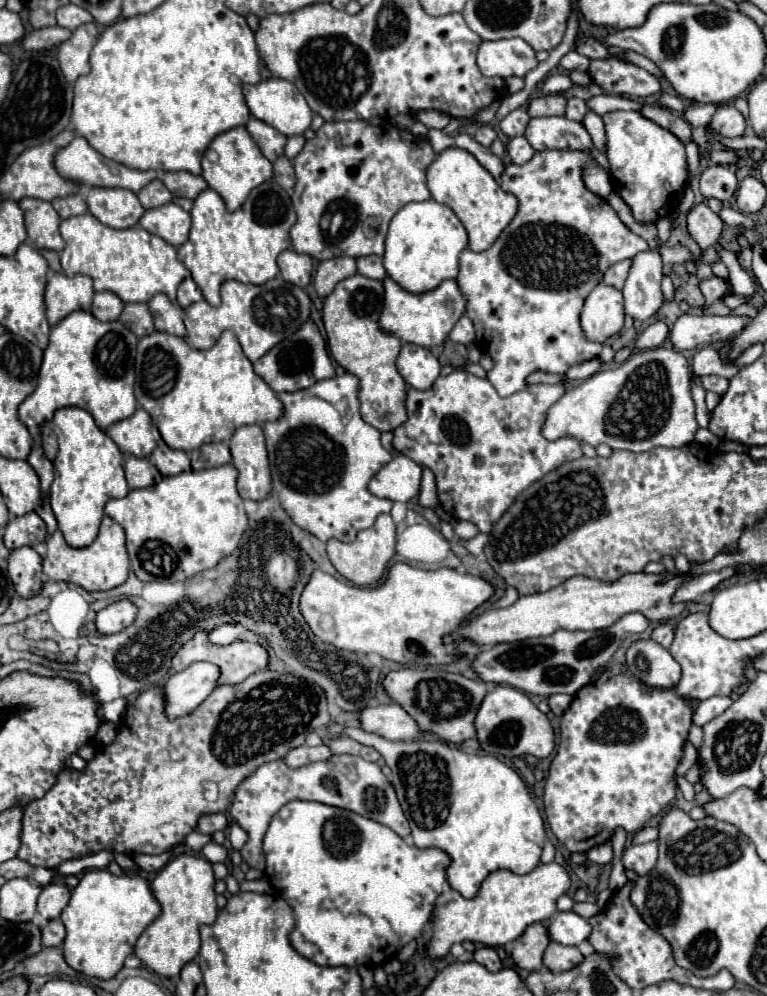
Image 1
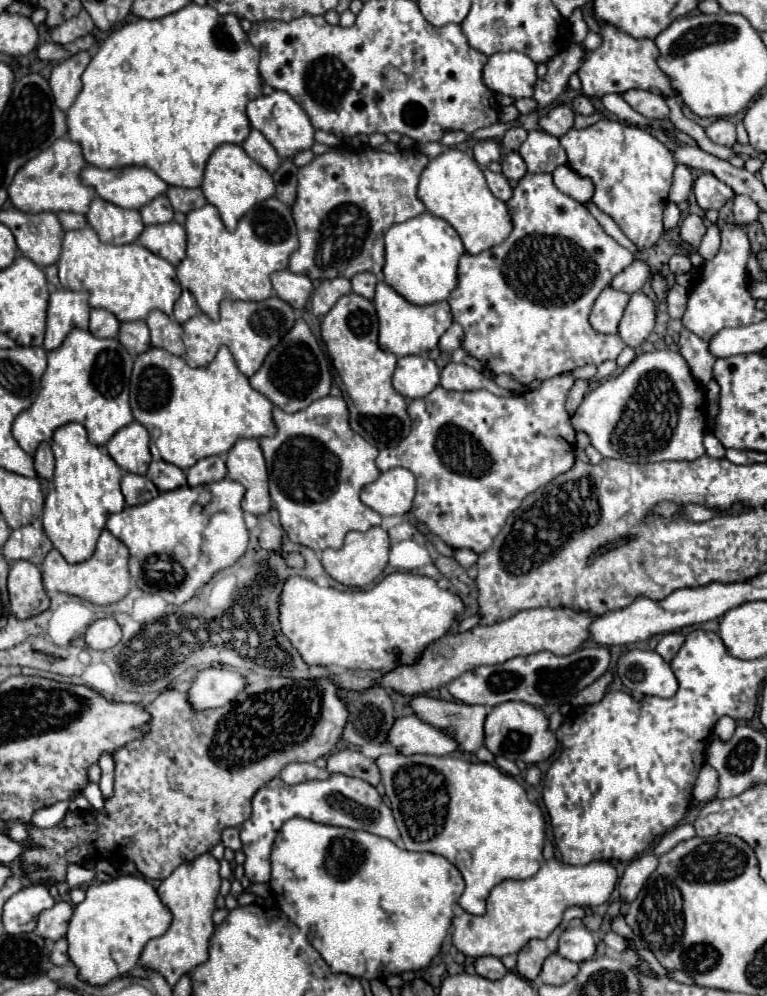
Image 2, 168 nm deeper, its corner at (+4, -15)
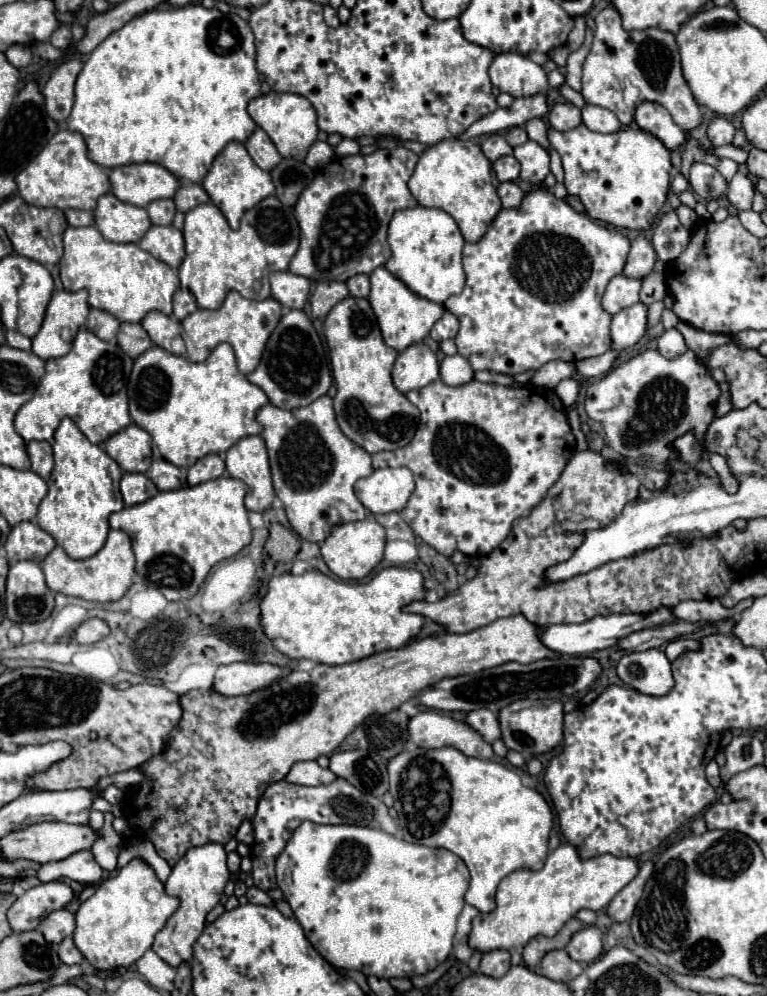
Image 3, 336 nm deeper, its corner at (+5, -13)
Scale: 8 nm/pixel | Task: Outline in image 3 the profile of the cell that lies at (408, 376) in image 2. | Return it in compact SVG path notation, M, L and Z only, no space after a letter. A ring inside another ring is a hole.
M423 342L405 348L395 360L393 384L403 394L407 394L409 390L423 388L435 382L437 378L439 378L439 360L435 352Z

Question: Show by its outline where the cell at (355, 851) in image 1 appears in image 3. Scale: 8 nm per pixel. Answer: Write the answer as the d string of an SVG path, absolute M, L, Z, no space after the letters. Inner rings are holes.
M303 822L293 832L285 850L277 858L277 884L279 884L281 892L285 894L291 910L295 912L295 918L303 926L307 940L327 962L331 962L335 968L351 968L351 970L363 972L365 976L373 974L373 976L389 980L389 978L413 978L419 974L427 974L427 972L435 970L441 962L447 960L447 956L451 954L451 948L453 948L455 922L465 904L463 896L469 886L469 870L459 856L455 856L453 852L449 852L445 848L429 848L429 846L421 846L421 844L411 844L411 842L395 838L387 832L381 832L375 828L365 828L365 826L347 826L347 824L323 826L323 824L315 824L315 822Z

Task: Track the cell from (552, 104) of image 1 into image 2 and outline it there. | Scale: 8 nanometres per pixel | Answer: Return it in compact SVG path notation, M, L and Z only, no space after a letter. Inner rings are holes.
M558 104L550 108L544 116L540 116L540 128L552 136L564 136L574 124L574 112L566 104Z

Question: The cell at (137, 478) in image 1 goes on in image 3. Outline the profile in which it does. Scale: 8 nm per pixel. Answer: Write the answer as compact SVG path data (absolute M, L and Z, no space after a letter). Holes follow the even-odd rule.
M127 472L121 478L121 494L123 494L125 506L141 504L141 502L153 498L153 494L157 494L157 492L159 490L145 474L129 474Z

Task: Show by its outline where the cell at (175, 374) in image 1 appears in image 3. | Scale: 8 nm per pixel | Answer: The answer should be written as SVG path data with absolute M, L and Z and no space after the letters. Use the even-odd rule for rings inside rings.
M219 344L201 364L153 346L135 360L127 388L133 422L151 434L167 462L183 468L205 454L225 454L243 436L261 434L255 414L269 402L265 392L237 370L229 344Z

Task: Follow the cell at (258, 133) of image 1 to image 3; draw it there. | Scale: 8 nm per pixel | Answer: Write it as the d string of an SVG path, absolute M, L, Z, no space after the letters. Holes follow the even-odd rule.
M257 128L251 134L251 138L245 142L245 148L247 148L249 156L255 160L255 164L261 166L263 170L271 170L273 166L277 166L281 162L281 154L277 152L277 148L271 142L271 138L267 136L267 132L261 128Z

